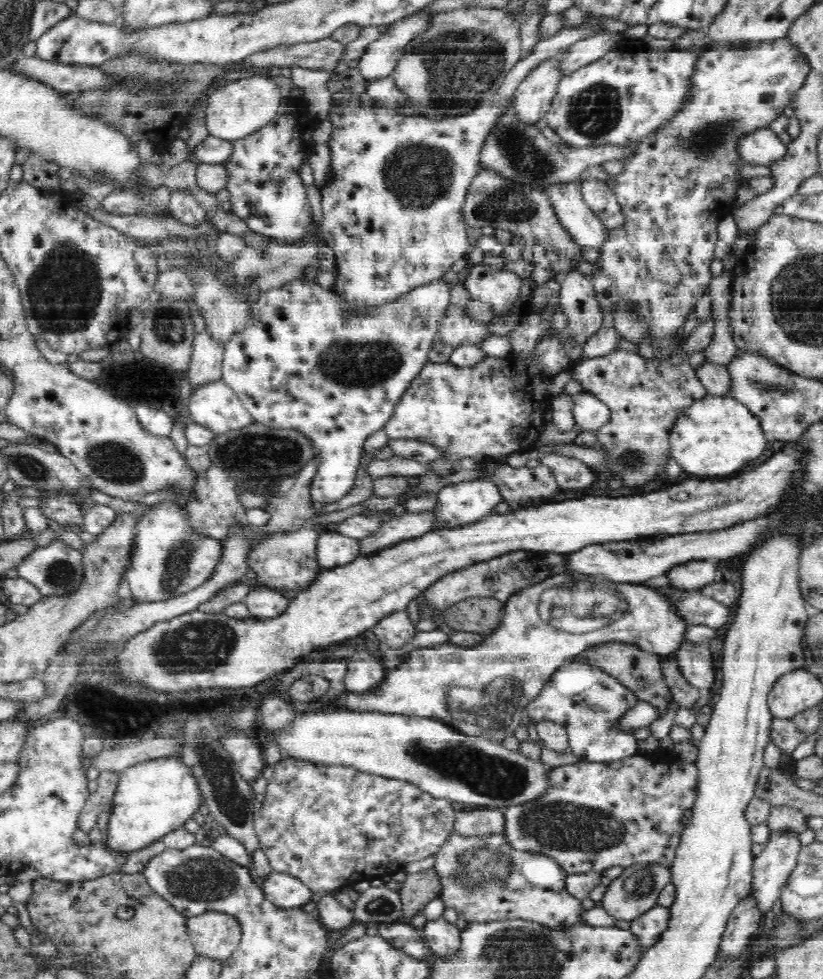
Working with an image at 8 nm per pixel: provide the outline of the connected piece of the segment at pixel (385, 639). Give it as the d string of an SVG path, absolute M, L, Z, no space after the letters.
M400 610L382 618L371 629L382 644L393 649L402 648L411 642L414 634L417 633L406 610Z

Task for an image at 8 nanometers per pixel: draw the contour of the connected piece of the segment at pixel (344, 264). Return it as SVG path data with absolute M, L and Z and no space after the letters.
M590 17L587 21L584 21L581 25L578 25L577 27L562 27L558 32L555 32L551 37L546 37L545 39L540 39L538 43L535 46L535 49L530 52L530 56L526 56L526 58L520 59L519 62L515 65L514 68L509 72L508 76L504 78L504 84L502 84L502 88L498 88L496 90L496 95L488 97L488 94L484 95L483 102L478 103L476 108L469 109L467 114L462 114L462 116L445 116L445 117L434 117L434 118L427 118L424 116L403 116L402 114L398 114L396 110L394 109L394 106L389 105L382 105L380 103L368 103L366 106L366 110L360 110L358 114L354 112L354 114L342 114L342 116L332 116L332 112L330 112L330 118L332 118L332 124L334 124L334 134L332 134L332 140L330 140L330 148L332 148L332 180L328 180L326 182L326 186L323 186L321 190L321 220L320 220L320 228L322 230L322 235L324 236L325 242L330 248L332 248L335 251L335 259L336 259L336 272L334 272L335 276L335 282L333 289L331 289L333 292L339 293L340 296L346 297L348 300L348 303L352 303L352 305L382 305L386 304L388 302L392 302L393 300L396 300L400 295L406 294L407 292L414 291L415 288L422 287L425 284L428 284L429 282L441 279L448 270L451 269L452 264L456 262L456 260L460 260L460 258L466 258L466 252L469 252L469 243L467 241L466 237L466 229L469 227L464 223L464 219L462 216L462 208L464 206L465 200L467 198L470 186L472 185L472 182L474 181L477 170L477 158L480 156L480 150L481 145L484 144L485 137L488 136L488 132L490 129L493 128L494 122L496 122L496 118L506 110L507 102L510 100L510 98L513 97L515 94L516 88L526 79L526 76L532 72L532 70L535 70L542 62L551 60L552 58L555 58L557 55L560 55L563 50L568 49L572 44L575 44L578 42L578 40L595 35L600 33L600 27L598 27L598 21L594 19L594 17Z

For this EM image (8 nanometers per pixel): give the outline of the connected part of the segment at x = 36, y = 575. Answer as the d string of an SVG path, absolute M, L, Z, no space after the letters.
M57 539L50 545L36 548L18 567L18 577L26 579L36 586L43 598L72 594L83 579L82 552L68 547Z

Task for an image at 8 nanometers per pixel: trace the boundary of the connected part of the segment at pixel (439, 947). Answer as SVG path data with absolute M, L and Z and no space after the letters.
M444 917L427 920L422 928L424 942L432 949L432 956L455 955L461 943L461 927L451 924Z

